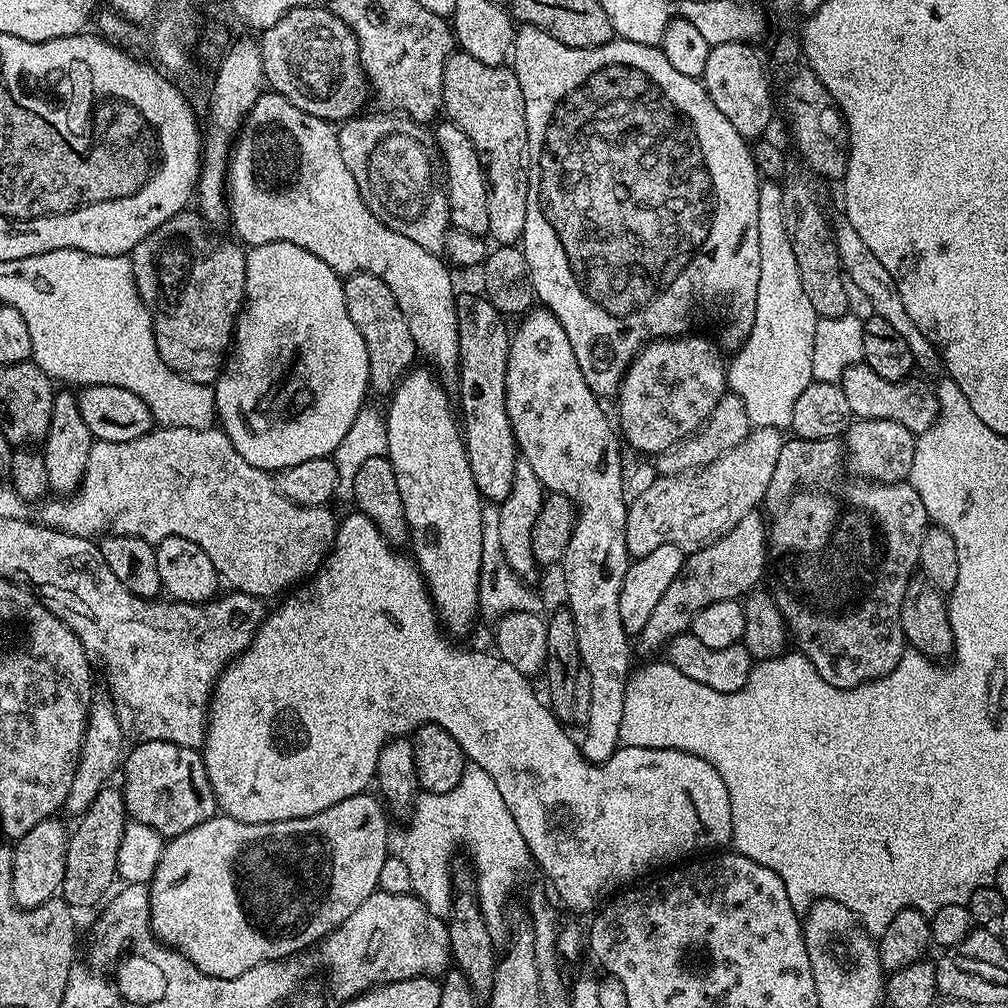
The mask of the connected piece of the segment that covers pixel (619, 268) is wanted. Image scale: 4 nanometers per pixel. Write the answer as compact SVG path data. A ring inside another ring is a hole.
M525 24L517 27L514 32L512 41L512 51L510 53L510 67L516 73L518 78L518 86L522 86L522 98L526 102L526 130L528 131L528 181L530 182L530 190L528 191L528 201L526 202L526 230L524 231L524 239L522 247L526 254L526 262L528 269L532 275L532 291L535 299L539 301L543 307L550 309L554 314L554 318L558 318L558 322L562 322L562 330L566 330L566 338L570 338L570 346L574 350L574 358L578 358L578 366L582 370L582 378L586 378L586 386L590 386L590 390L597 398L615 397L620 390L620 383L624 377L624 372L632 362L632 357L644 347L645 344L661 338L671 338L689 331L688 328L694 322L694 317L700 310L700 294L698 294L698 286L702 286L702 282L716 294L718 300L732 300L734 308L756 308L756 297L758 296L758 284L756 283L756 270L758 267L758 253L756 251L756 193L762 183L761 173L756 166L756 157L753 149L750 147L749 141L745 140L742 134L738 134L738 130L734 130L734 126L730 122L730 118L725 118L718 111L718 106L714 106L714 102L710 102L710 94L704 89L703 83L694 78L686 78L686 74L682 74L678 70L674 70L674 66L670 66L670 62L666 62L664 53L659 47L650 45L639 45L638 42L630 42L613 38L610 42L612 48L607 48L605 44L597 48L571 48L562 42L558 42L550 34L546 34L542 30L538 30L533 24ZM684 264L684 316L644 316L646 312L640 314L628 314L634 312L638 306L644 306L644 302L650 298L650 294L654 292L654 288L658 288L660 284L668 282ZM616 288L630 288L628 292L620 292L620 296L616 296Z

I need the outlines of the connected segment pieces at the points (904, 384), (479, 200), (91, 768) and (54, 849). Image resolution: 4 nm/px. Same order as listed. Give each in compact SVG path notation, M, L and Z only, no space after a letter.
M863 362L849 364L838 383L842 394L846 394L846 403L850 406L853 417L861 420L893 420L902 422L906 430L919 434L930 430L936 421L940 407L936 397L935 387L930 383L923 384L917 378L906 380L887 380L879 374L874 374L870 366Z
M443 123L435 125L437 128L434 128L434 135L440 156L444 160L444 174L448 181L448 219L453 229L483 237L490 226L488 177L470 138L466 138L465 132L458 125Z
M96 690L92 694L92 704L88 707L88 729L82 742L82 750L78 758L78 766L74 770L74 782L70 782L70 794L66 794L63 811L69 812L72 818L83 816L84 811L98 798L103 788L109 787L112 771L117 771L122 757L125 755L126 737L118 722L116 707L107 691Z
M53 818L38 822L34 830L26 830L26 834L22 834L22 838L15 841L12 848L12 897L19 908L42 906L42 902L53 899L63 889L69 835L69 825L64 825L60 818Z

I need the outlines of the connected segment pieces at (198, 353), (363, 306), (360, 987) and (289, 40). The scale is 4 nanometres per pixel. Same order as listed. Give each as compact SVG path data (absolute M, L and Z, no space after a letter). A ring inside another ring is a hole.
M185 210L162 222L158 230L142 238L142 242L138 242L130 253L136 289L152 319L162 362L170 365L178 375L199 384L212 384L222 371L234 340L240 310L244 307L246 286L245 249L239 243L231 244L228 240L211 240L207 231L209 229L195 211Z
M369 272L351 273L343 281L346 298L346 314L350 314L350 322L358 326L358 334L366 342L366 354L370 374L368 383L371 391L391 393L406 373L417 363L418 353L414 338L410 338L410 326L398 306L394 302L394 294L390 294L390 286Z
M377 890L366 898L366 902L362 902L362 906L358 906L358 910L354 910L354 914L350 914L350 918L346 918L346 922L342 922L342 926L319 941L320 964L328 971L328 988L337 996L337 1001L353 1000L373 986L393 984L415 976L440 978L449 971L453 959L448 925L434 913L428 912L428 906L414 894L395 896Z
M327 7L292 8L274 26L259 33L258 43L262 54L262 70L267 87L282 98L286 98L298 110L314 118L329 122L343 122L352 119L361 111L360 108L370 100L370 85L360 65L360 47L356 35Z

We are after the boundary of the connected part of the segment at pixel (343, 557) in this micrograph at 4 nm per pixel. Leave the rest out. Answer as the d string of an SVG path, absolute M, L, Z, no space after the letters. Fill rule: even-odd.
M352 510L345 520L341 519L337 523L336 543L328 553L328 559L324 561L320 571L307 582L301 583L291 594L285 595L279 601L281 604L273 612L271 609L265 615L259 630L256 631L256 637L252 639L247 650L220 673L208 706L208 731L204 734L202 755L206 774L210 778L210 786L214 790L217 809L223 815L242 822L261 824L318 814L346 798L361 795L367 789L364 787L373 783L378 766L378 754L382 754L388 741L411 737L423 724L437 724L450 734L450 738L454 738L454 742L458 742L458 746L471 763L486 770L486 774L494 778L494 786L498 786L506 807L510 810L510 814L514 814L514 822L518 822L518 830L522 830L522 838L526 842L528 855L534 861L535 867L537 864L544 871L545 878L560 895L561 902L576 912L584 912L592 907L595 909L605 898L639 881L641 879L639 876L643 872L648 872L659 864L671 865L676 862L671 860L676 860L679 856L688 856L692 851L700 852L703 848L716 848L719 844L727 845L731 841L730 794L726 790L726 782L722 782L718 770L714 770L710 762L689 752L669 748L621 746L606 762L591 764L580 752L579 743L568 737L568 732L564 729L567 727L552 713L551 708L541 697L540 700L536 697L535 690L528 685L531 684L529 677L514 670L514 666L510 666L510 662L503 660L499 654L493 654L491 651L467 652L466 649L451 644L456 642L446 635L440 617L436 615L436 608L432 605L431 596L428 595L428 585L425 584L424 576L417 568L415 559L408 554L403 556L400 552L403 551L389 544L388 539L378 530L378 526L374 526L374 522L366 518L366 514Z

